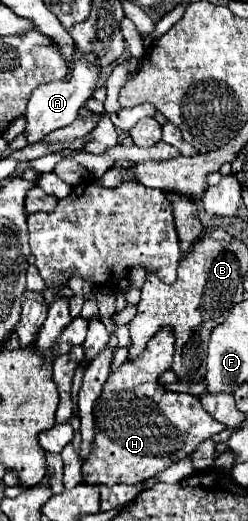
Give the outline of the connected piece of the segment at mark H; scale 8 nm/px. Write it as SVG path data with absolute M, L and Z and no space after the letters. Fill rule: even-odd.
M162 329L154 339L150 339L146 351L134 359L126 361L116 373L110 373L106 387L94 407L94 419L96 419L96 449L88 457L88 461L82 465L82 477L86 485L136 485L144 483L146 479L154 477L162 469L170 467L172 463L188 457L202 441L210 439L212 435L224 431L222 423L216 423L216 419L210 419L206 411L202 411L200 399L186 395L186 393L170 393L164 391L164 387L158 383L158 377L170 369L174 353L174 335L166 329Z

